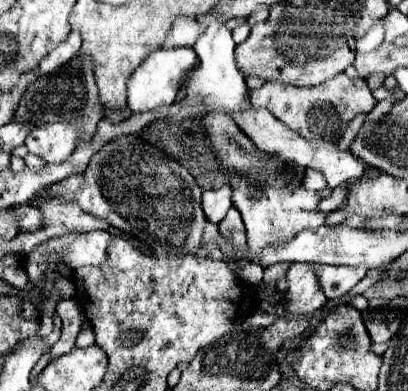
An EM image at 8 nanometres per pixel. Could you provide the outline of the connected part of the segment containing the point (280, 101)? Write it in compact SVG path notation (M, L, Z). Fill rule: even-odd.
M337 74L335 78L319 86L303 88L285 82L265 82L259 90L251 92L251 104L255 108L269 110L277 120L299 132L309 142L337 142L345 132L347 124L357 114L371 112L377 100L373 98L363 78L349 78L347 74Z

